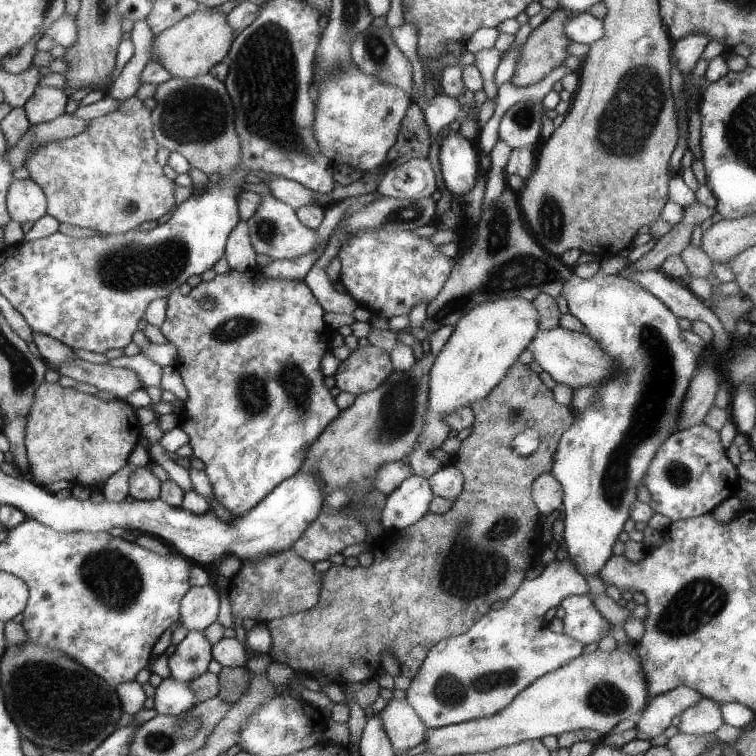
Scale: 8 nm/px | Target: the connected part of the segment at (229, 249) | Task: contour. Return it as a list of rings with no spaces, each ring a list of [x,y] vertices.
[[[241,219],[225,244],[224,256],[229,262],[230,270],[244,272],[248,269],[254,269],[256,267],[257,253],[253,247],[249,225],[245,219]]]

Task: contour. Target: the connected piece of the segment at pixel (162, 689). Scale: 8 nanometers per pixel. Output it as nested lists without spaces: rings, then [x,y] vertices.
[[[168,677],[155,689],[153,708],[160,714],[176,716],[196,704],[196,696],[189,683]]]

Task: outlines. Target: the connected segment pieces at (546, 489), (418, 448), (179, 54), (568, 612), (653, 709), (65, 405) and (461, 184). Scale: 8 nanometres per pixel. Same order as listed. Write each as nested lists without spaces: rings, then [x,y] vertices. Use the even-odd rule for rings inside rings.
[[[545,472],[534,480],[533,499],[543,515],[560,512],[563,504],[563,488],[551,472]]]
[[[506,297],[475,306],[454,325],[453,334],[438,354],[429,375],[427,423],[408,456],[414,475],[429,479],[441,470],[444,465],[432,456],[432,452],[441,447],[451,430],[443,421],[443,416],[484,399],[501,382],[509,368],[517,362],[518,356],[533,342],[540,328],[540,318],[541,313],[533,301],[522,297]]]
[[[200,4],[196,12],[157,35],[153,50],[159,63],[172,77],[191,79],[209,73],[216,64],[224,60],[229,54],[235,34],[226,13],[216,7],[208,8]]]
[[[570,595],[559,604],[565,610],[563,634],[582,641],[586,646],[609,634],[609,622],[594,601],[586,595]]]
[[[679,686],[652,698],[649,707],[636,719],[640,734],[648,734],[654,740],[663,734],[665,727],[672,724],[672,718],[690,708],[703,696],[697,690]]]
[[[42,381],[33,396],[33,403],[24,427],[24,444],[30,468],[30,479],[37,485],[48,488],[50,482],[66,480],[73,486],[94,488],[102,485],[119,468],[128,462],[140,438],[140,424],[134,408],[124,399],[105,400],[77,391],[75,387],[62,387],[58,381]]]
[[[459,132],[450,134],[439,146],[443,186],[452,195],[470,192],[478,178],[478,156],[469,140]]]

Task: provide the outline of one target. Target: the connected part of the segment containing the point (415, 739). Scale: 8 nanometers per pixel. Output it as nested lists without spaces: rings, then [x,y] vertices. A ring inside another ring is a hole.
[[[393,698],[377,716],[399,754],[424,742],[428,728],[406,699]]]

